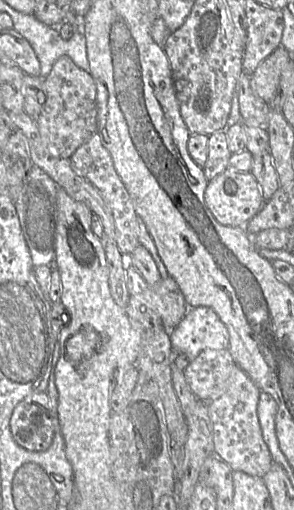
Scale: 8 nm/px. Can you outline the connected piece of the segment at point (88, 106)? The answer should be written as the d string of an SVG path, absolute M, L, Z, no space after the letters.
M68 56L60 57L43 81L46 101L35 119L42 140L50 152L69 159L87 140L97 133L97 88L94 79Z

